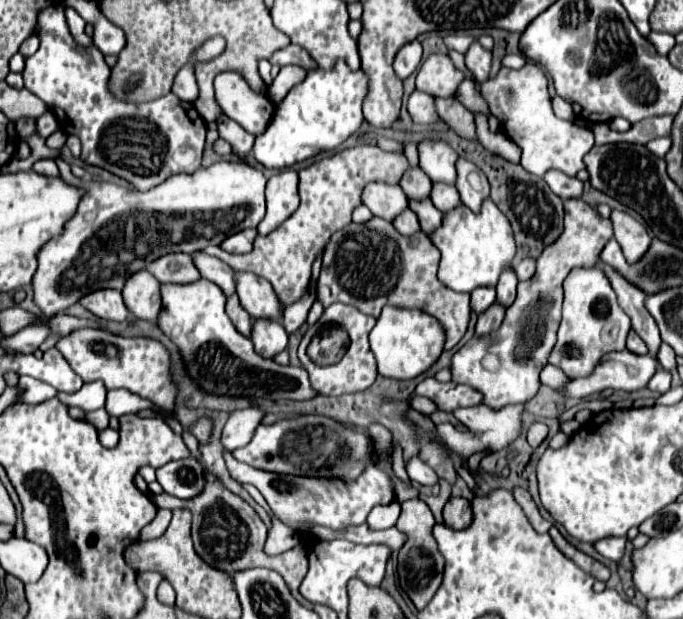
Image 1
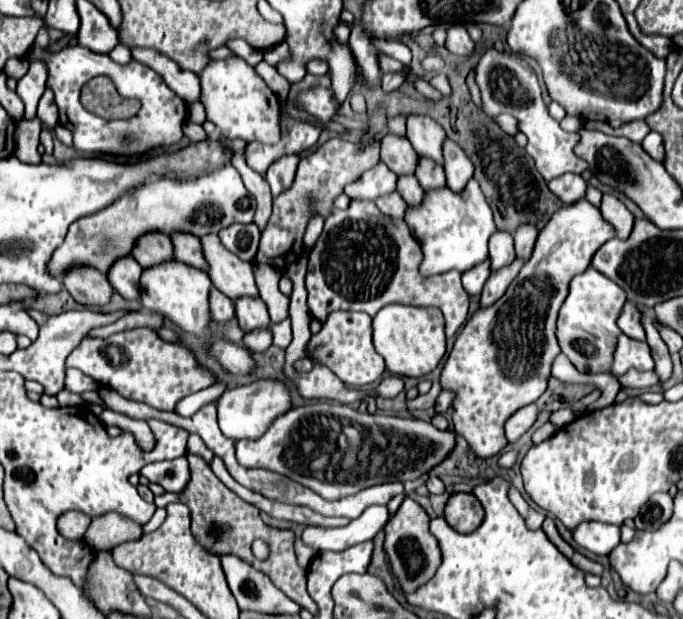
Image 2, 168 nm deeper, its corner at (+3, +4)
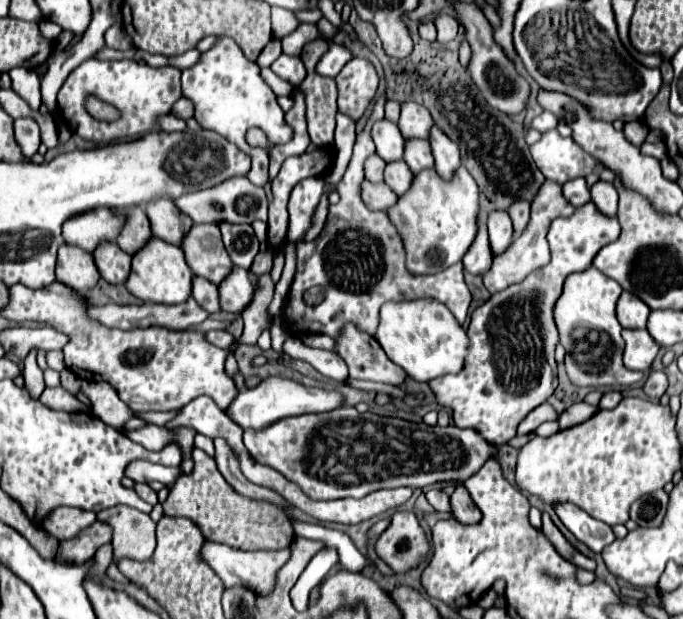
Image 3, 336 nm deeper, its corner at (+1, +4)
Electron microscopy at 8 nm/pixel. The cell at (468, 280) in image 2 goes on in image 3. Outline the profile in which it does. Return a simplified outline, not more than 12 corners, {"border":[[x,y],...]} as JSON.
{"border":[[479,217],[477,239],[465,253],[463,267],[485,275],[493,263],[485,219]]}

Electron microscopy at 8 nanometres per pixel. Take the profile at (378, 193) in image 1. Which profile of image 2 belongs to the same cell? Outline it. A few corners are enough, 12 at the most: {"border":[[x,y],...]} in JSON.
{"border":[[385,163],[345,187],[351,199],[375,201],[397,191],[397,175]]}

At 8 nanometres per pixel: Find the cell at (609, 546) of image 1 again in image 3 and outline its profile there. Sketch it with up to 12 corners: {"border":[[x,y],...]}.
{"border":[[573,503],[553,505],[561,523],[591,551],[615,541],[609,525]]}

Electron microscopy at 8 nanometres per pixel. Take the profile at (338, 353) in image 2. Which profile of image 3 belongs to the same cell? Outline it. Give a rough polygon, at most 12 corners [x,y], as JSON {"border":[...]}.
{"border":[[347,325],[337,355],[355,379],[401,385],[407,373]]}

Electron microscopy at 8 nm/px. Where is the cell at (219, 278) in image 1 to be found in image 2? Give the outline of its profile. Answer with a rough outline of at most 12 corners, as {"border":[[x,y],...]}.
{"border":[[171,235],[177,261],[207,273],[199,237]]}

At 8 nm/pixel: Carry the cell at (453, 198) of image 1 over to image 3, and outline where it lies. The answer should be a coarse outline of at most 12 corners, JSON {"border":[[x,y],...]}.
{"border":[[405,139],[405,159],[413,173],[433,167],[425,139]]}

